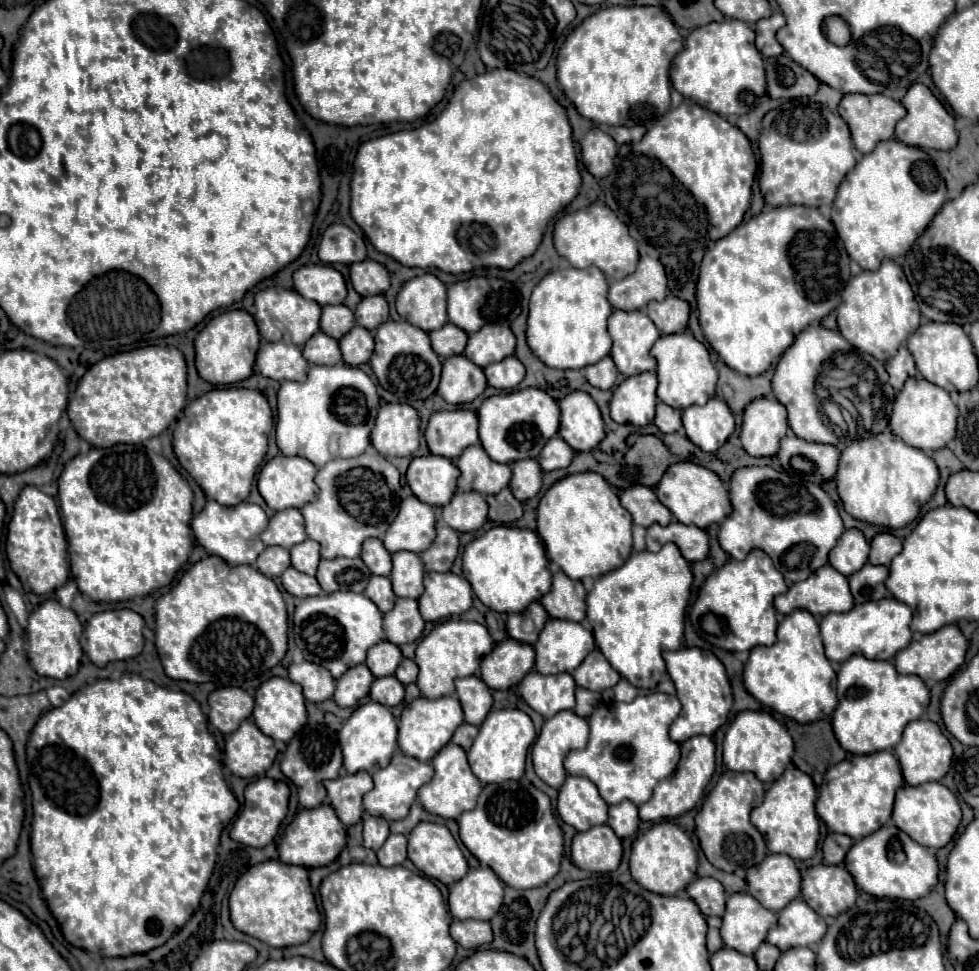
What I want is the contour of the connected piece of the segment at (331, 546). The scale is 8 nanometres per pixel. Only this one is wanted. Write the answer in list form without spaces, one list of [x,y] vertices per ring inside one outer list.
[[[364,452],[356,458],[330,460],[318,470],[314,482],[318,484],[320,494],[300,512],[306,520],[308,538],[320,544],[322,558],[358,558],[362,542],[370,536],[382,540],[388,526],[396,518],[392,490],[388,488],[384,476],[380,472],[374,472],[372,466],[376,466],[374,456]]]

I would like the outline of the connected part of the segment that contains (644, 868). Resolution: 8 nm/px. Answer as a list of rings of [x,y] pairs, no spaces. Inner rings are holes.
[[[658,822],[638,836],[630,852],[630,874],[646,890],[662,896],[674,896],[696,878],[696,850],[688,834],[674,822]]]

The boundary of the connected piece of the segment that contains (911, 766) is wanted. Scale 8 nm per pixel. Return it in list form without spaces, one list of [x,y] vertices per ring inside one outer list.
[[[932,720],[910,722],[906,726],[906,732],[902,734],[900,744],[894,748],[894,752],[898,756],[902,776],[910,786],[942,780],[946,776],[946,772],[950,770],[950,762],[952,762],[952,746],[950,746],[948,738],[942,734],[940,726],[934,724]]]

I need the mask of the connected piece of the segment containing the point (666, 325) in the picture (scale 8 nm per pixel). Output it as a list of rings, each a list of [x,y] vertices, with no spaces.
[[[666,296],[662,302],[650,302],[644,312],[656,324],[660,334],[686,332],[690,306],[676,296]]]

